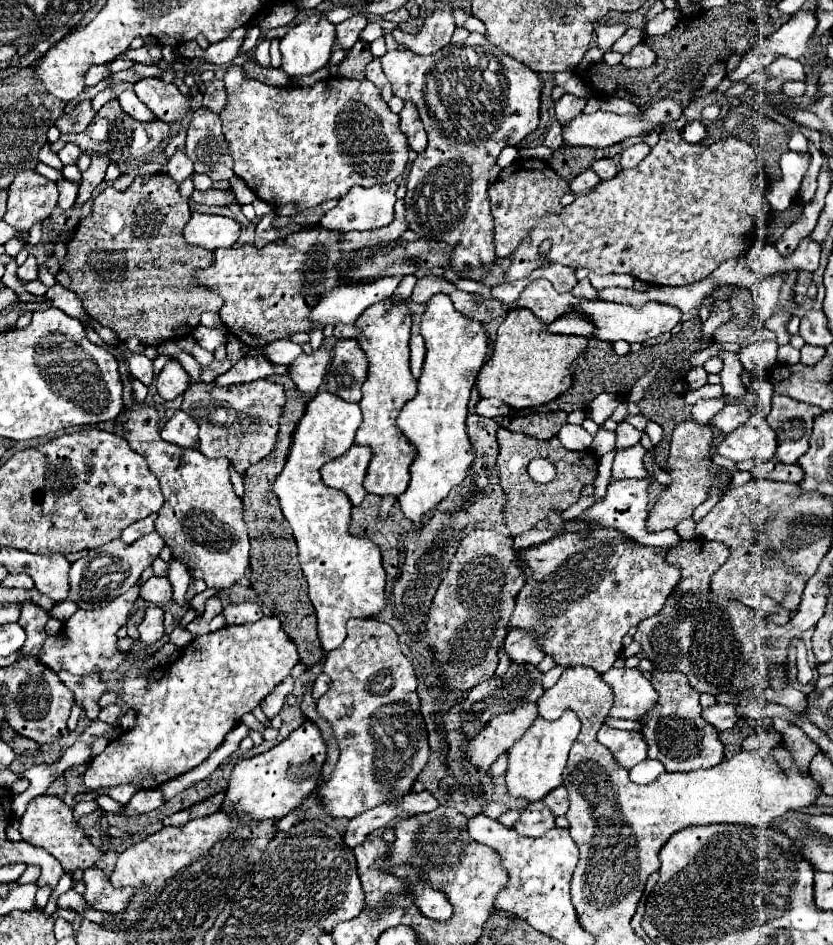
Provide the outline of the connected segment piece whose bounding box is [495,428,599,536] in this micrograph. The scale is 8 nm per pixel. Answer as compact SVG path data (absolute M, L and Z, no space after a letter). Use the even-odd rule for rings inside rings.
M505 428L497 430L497 442L499 442L499 456L497 456L497 476L505 494L505 508L503 508L503 520L505 526L509 530L511 536L517 536L521 532L531 530L539 520L543 520L547 516L549 510L567 510L569 506L573 506L579 496L581 496L581 488L587 484L595 482L597 476L597 458L583 450L583 452L571 452L565 450L559 442L559 438L551 438L551 440L537 440L531 438L527 434L515 434L509 432ZM535 458L547 458L555 470L557 476L547 482L547 484L537 484L529 472L527 472L527 464Z

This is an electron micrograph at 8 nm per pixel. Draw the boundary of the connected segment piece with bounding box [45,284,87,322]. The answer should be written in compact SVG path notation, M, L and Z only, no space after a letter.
M55 284L47 290L47 300L53 302L55 308L63 310L65 314L69 314L71 318L79 318L83 322L87 322L87 314L85 314L85 308L81 306L81 302L75 298L75 294L67 288L63 288L61 284Z

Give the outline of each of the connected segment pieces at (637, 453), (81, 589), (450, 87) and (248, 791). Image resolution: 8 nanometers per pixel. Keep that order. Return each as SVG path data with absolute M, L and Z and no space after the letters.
M641 444L617 452L615 460L613 460L613 476L611 480L623 480L637 478L645 478L648 473L643 466L643 457L645 455L645 448Z
M151 532L133 544L113 540L101 548L89 550L83 558L79 558L77 562L71 564L67 600L75 602L83 610L105 608L105 604L109 604L109 600L121 596L139 580L141 572L155 560L155 556L159 556L163 544L165 542L161 540L161 536L157 532Z
M471 32L459 44L447 44L435 54L419 56L409 50L393 50L381 56L383 72L393 86L393 94L415 102L425 132L429 136L427 148L415 158L405 196L405 220L421 240L439 240L453 248L453 260L443 268L443 278L457 282L465 278L465 270L491 268L497 260L491 238L489 216L489 168L495 164L503 146L519 144L539 124L539 94L541 80L525 64L491 48L483 34Z
M307 720L275 748L249 760L241 760L233 766L221 812L225 812L229 818L247 816L249 824L259 824L263 820L279 822L317 788L323 760L325 742L319 728L311 720Z

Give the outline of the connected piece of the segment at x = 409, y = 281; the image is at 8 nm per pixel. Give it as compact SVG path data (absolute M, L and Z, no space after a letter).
M405 276L405 278L401 280L401 284L399 284L399 290L395 292L395 296L401 296L403 300L407 300L407 298L411 296L411 292L413 292L413 286L415 286L415 282L417 282L417 278L415 278L415 276Z

